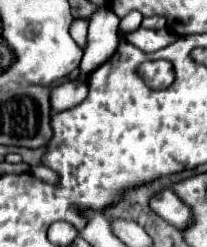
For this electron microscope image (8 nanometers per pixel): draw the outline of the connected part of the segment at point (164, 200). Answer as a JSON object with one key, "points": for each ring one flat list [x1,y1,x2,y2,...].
{"points":[[163,189,163,191,155,193,149,199,149,207,159,217,163,217,171,225,175,225,177,229,185,229,189,225,191,211,189,211,189,207,183,201,179,201,179,197,173,193,173,189]]}

